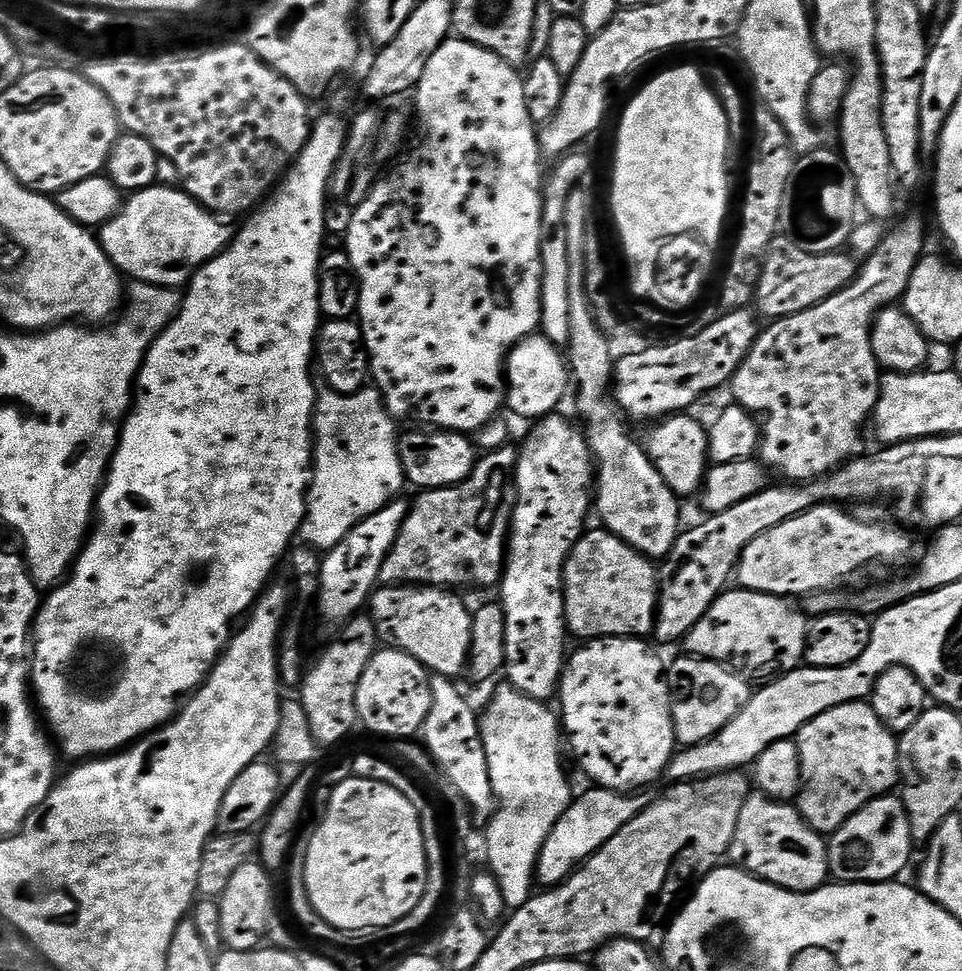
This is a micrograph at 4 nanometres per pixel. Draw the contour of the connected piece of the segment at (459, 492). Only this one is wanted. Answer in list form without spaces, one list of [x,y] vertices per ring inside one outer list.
[[[505,446],[499,451],[489,451],[487,454],[481,455],[476,461],[476,468],[462,481],[461,484],[452,484],[449,488],[429,488],[421,491],[420,496],[415,501],[411,501],[408,509],[408,517],[406,522],[402,522],[402,530],[398,534],[398,538],[394,542],[394,546],[390,550],[390,554],[386,558],[386,562],[382,562],[382,570],[380,571],[380,584],[384,586],[431,586],[433,588],[443,588],[445,590],[460,590],[463,584],[473,584],[476,588],[492,588],[495,589],[499,585],[504,575],[504,558],[506,555],[506,537],[512,519],[512,508],[516,504],[516,458],[517,449],[512,446]]]

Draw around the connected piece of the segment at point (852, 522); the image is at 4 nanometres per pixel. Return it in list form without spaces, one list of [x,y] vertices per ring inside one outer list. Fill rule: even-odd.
[[[819,504],[774,526],[768,532],[758,534],[758,538],[754,538],[754,542],[750,542],[746,550],[742,550],[734,573],[735,583],[746,590],[771,596],[807,598],[817,594],[835,593],[839,584],[854,579],[863,568],[868,568],[871,564],[896,564],[899,560],[911,558],[913,533],[907,527],[896,522],[879,524],[876,520],[859,520],[848,512],[851,511],[839,504]]]

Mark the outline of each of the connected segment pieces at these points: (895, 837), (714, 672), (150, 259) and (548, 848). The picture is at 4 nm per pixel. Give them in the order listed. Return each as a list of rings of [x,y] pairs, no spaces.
[[[899,795],[875,796],[862,810],[858,810],[838,831],[831,833],[827,841],[828,870],[831,879],[845,884],[886,884],[897,879],[896,876],[912,860],[914,841],[910,830],[910,818],[906,806]]]
[[[680,654],[673,664],[667,665],[666,675],[668,691],[672,694],[672,721],[677,745],[691,746],[714,738],[714,734],[722,731],[740,713],[742,706],[746,706],[746,702],[750,702],[754,691],[753,685],[739,671],[737,671],[738,673],[731,672],[730,669],[731,667],[716,664],[712,660],[697,660],[695,656],[687,654]]]
[[[153,186],[133,192],[121,203],[120,213],[101,224],[98,239],[110,262],[129,281],[163,288],[183,289],[194,273],[232,242],[234,228],[217,213],[205,210],[193,196],[176,186]]]
[[[599,786],[589,789],[589,792],[584,792],[581,796],[579,793],[573,799],[562,818],[558,818],[554,830],[550,830],[550,838],[546,838],[536,863],[536,879],[541,885],[555,886],[568,879],[602,845],[610,842],[610,838],[614,838],[614,834],[618,834],[626,822],[630,822],[650,803],[649,797],[644,797],[644,794],[612,792]]]

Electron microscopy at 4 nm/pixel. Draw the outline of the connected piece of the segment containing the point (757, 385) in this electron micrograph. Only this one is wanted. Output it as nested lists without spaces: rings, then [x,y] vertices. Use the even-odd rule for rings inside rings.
[[[912,216],[909,220],[904,220],[896,229],[894,227],[887,233],[887,236],[880,244],[880,248],[874,250],[872,256],[867,257],[859,265],[856,277],[847,284],[838,294],[826,298],[826,302],[818,302],[818,306],[810,306],[810,310],[802,310],[798,314],[784,316],[780,320],[773,320],[767,325],[768,329],[761,331],[757,335],[754,346],[746,354],[746,358],[738,366],[738,370],[730,381],[732,388],[731,399],[746,411],[756,417],[760,426],[760,447],[758,449],[759,459],[765,468],[776,472],[788,482],[807,482],[818,480],[829,472],[835,472],[842,464],[847,464],[849,460],[861,455],[864,448],[864,423],[868,420],[868,415],[877,411],[880,403],[880,378],[882,369],[880,363],[876,361],[876,355],[872,349],[872,324],[876,321],[876,316],[886,307],[895,305],[903,297],[910,282],[910,274],[914,274],[914,266],[925,255],[924,248],[924,224],[918,217]]]

